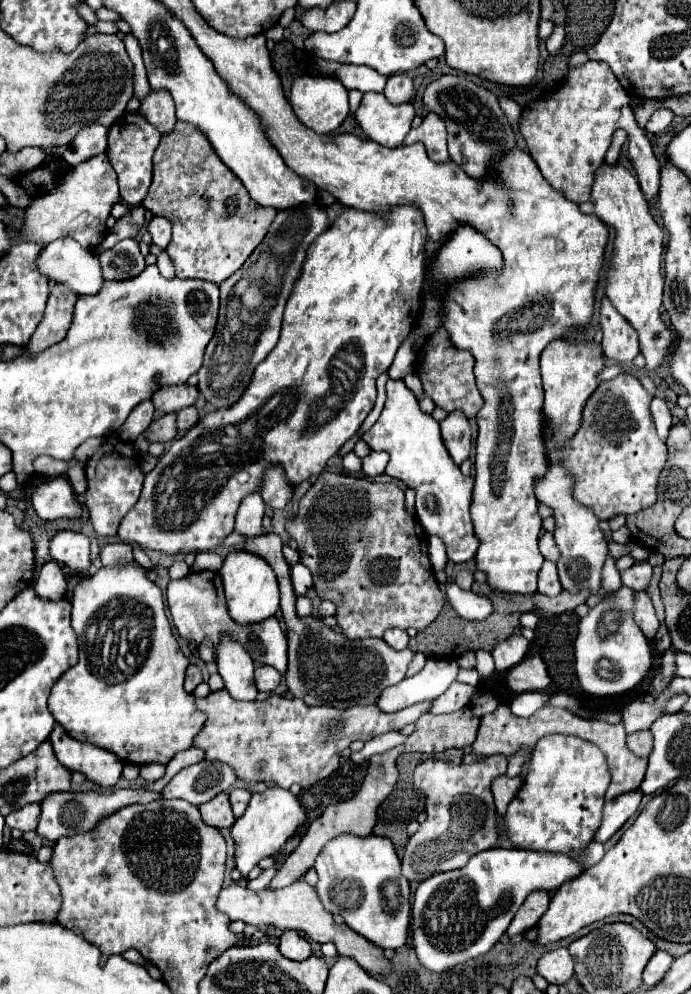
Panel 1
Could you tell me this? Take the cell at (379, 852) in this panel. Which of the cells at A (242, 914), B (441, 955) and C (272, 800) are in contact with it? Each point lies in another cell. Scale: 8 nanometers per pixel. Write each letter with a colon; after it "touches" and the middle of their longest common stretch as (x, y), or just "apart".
A: touches (362, 936)
B: touches (411, 917)
C: apart

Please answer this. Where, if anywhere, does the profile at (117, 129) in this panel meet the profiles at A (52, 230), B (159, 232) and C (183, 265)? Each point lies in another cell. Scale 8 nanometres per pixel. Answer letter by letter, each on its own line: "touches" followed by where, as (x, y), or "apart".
A: touches (115, 174)
B: apart
C: touches (152, 169)

